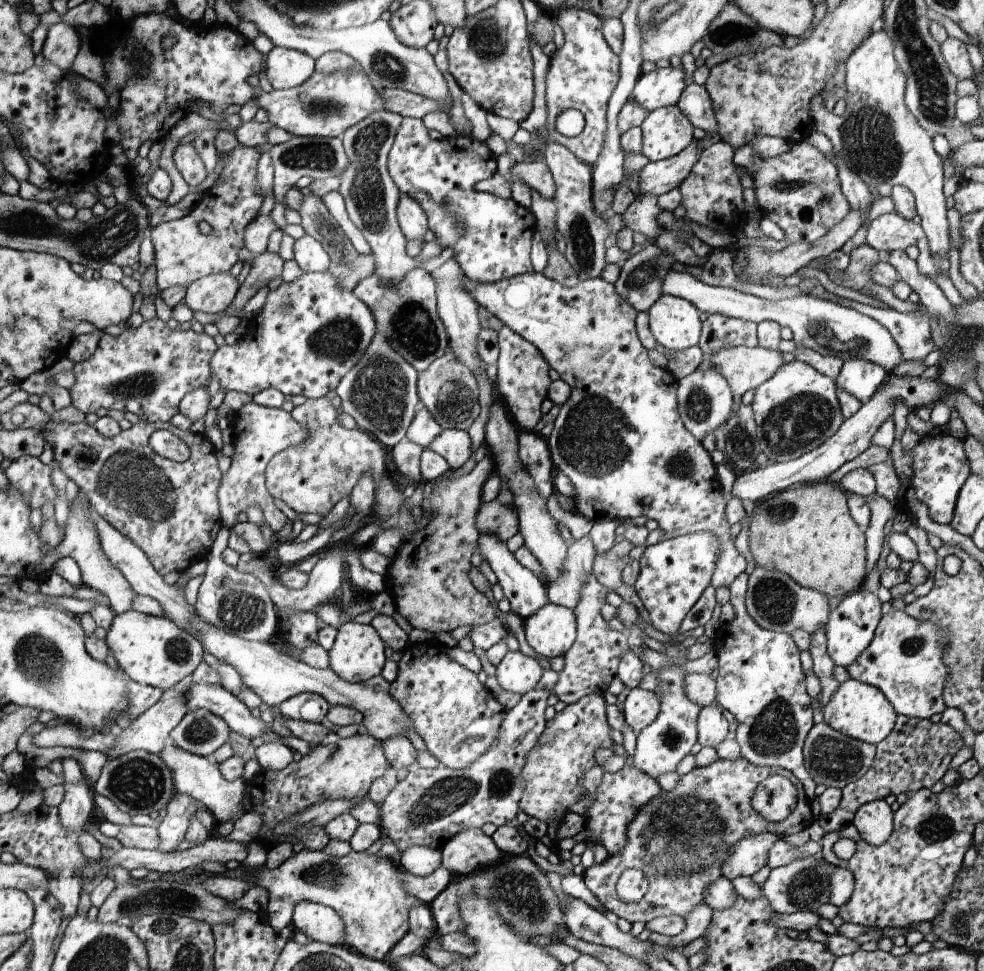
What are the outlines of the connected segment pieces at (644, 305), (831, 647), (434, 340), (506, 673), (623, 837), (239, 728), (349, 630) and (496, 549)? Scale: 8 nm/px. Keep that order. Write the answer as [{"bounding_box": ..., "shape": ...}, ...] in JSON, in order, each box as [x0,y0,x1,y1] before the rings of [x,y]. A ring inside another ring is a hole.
[{"bounding_box":[616,243,674,312],"shape":[[[655,243],[646,244],[642,251],[621,262],[616,292],[636,310],[647,312],[662,295],[662,280],[674,262],[674,256],[662,252]]]},{"bounding_box":[825,588,883,669],"shape":[[[860,588],[847,594],[840,604],[830,611],[830,620],[826,624],[825,634],[828,654],[836,665],[847,669],[870,646],[883,616],[880,608],[882,608],[882,603],[878,599],[877,593]]]},{"bounding_box":[353,267,450,372],"shape":[[[419,267],[410,270],[406,274],[406,278],[396,288],[390,288],[388,284],[382,284],[382,280],[378,278],[378,274],[374,273],[367,277],[360,275],[359,279],[353,293],[361,301],[364,301],[364,304],[367,304],[368,308],[374,313],[380,332],[388,338],[388,342],[392,344],[392,350],[398,350],[398,354],[401,354],[402,358],[410,362],[418,372],[424,372],[434,360],[444,356],[444,353],[450,350],[449,336],[437,313],[435,279],[431,273]]]},{"bounding_box":[496,650,544,694],"shape":[[[520,650],[508,651],[496,667],[498,684],[508,692],[526,694],[535,689],[544,669],[538,660]]]},{"bounding_box":[583,763,662,855],"shape":[[[627,763],[618,772],[604,773],[598,790],[594,791],[594,802],[586,810],[586,830],[583,835],[588,839],[585,842],[602,844],[610,855],[618,854],[628,842],[627,830],[635,819],[636,812],[646,806],[650,800],[660,796],[662,791],[655,778],[640,772],[640,769],[632,766],[631,763]]]},{"bounding_box":[186,683,274,740],"shape":[[[196,683],[186,692],[186,704],[188,704],[189,711],[194,708],[208,708],[212,714],[223,718],[232,732],[250,740],[274,732],[272,707],[262,702],[259,706],[262,710],[262,719],[254,717],[251,710],[241,700],[238,700],[236,695],[216,683],[213,685]]]},{"bounding_box":[328,621,386,683],"shape":[[[354,621],[343,623],[337,629],[337,635],[332,648],[328,651],[329,667],[338,676],[352,683],[362,682],[378,676],[382,672],[382,666],[386,662],[384,656],[384,641],[381,636],[374,630],[374,627],[369,624],[360,624]]]},{"bounding_box":[477,532,549,620],"shape":[[[482,532],[479,534],[477,543],[480,544],[480,554],[490,565],[492,572],[496,574],[497,583],[503,588],[506,608],[515,611],[516,615],[525,620],[549,603],[546,582],[522,566],[514,554],[508,550],[506,544],[503,544],[502,540],[498,540],[498,536],[494,536],[490,532]]]}]

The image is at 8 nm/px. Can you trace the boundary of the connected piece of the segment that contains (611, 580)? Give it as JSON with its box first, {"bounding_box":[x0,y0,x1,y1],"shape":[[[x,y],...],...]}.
{"bounding_box":[592,540,632,591],"shape":[[[624,540],[610,548],[610,552],[606,556],[600,556],[600,554],[594,556],[592,574],[608,591],[618,589],[622,585],[621,570],[623,565],[621,561],[632,548],[632,544]]]}

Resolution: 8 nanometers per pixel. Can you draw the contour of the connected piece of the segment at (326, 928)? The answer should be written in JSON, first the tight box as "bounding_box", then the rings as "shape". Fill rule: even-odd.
{"bounding_box":[291,901,344,946],"shape":[[[310,901],[296,904],[291,915],[294,930],[304,933],[311,941],[344,946],[344,920],[330,906]]]}

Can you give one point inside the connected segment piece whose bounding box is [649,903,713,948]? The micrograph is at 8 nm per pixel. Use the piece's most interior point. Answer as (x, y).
(696, 923)

